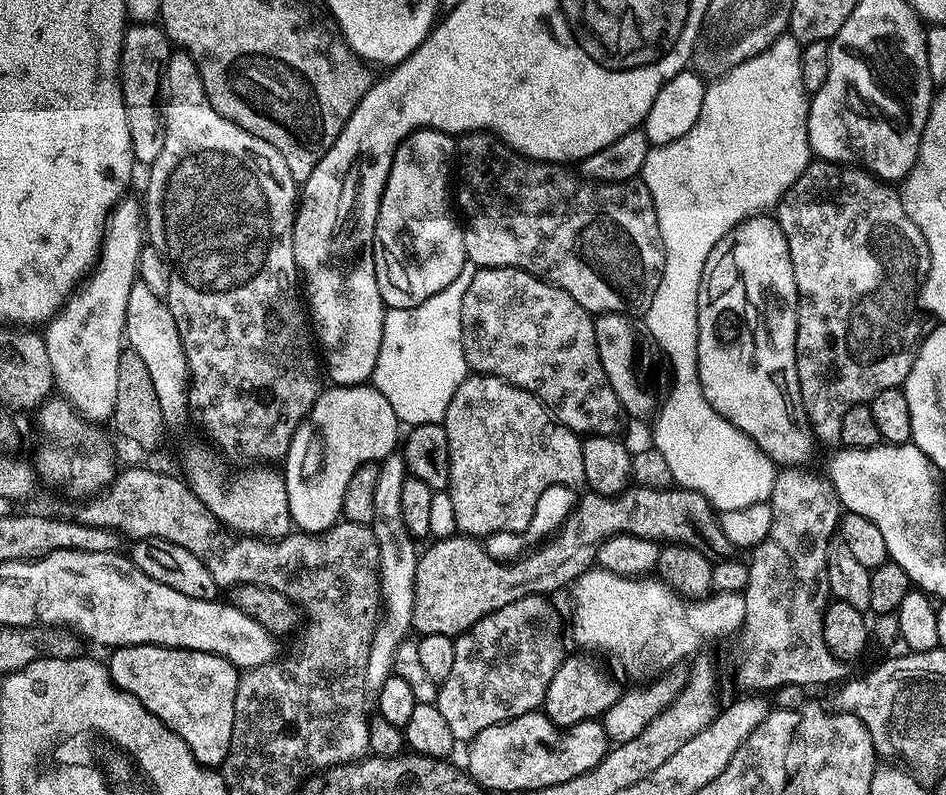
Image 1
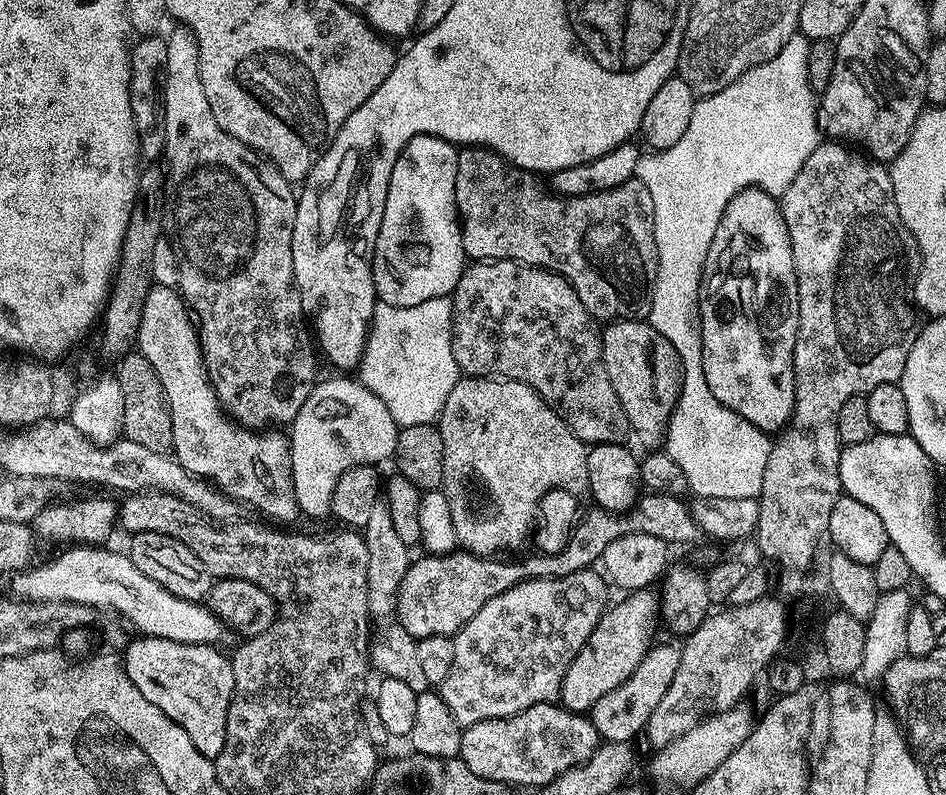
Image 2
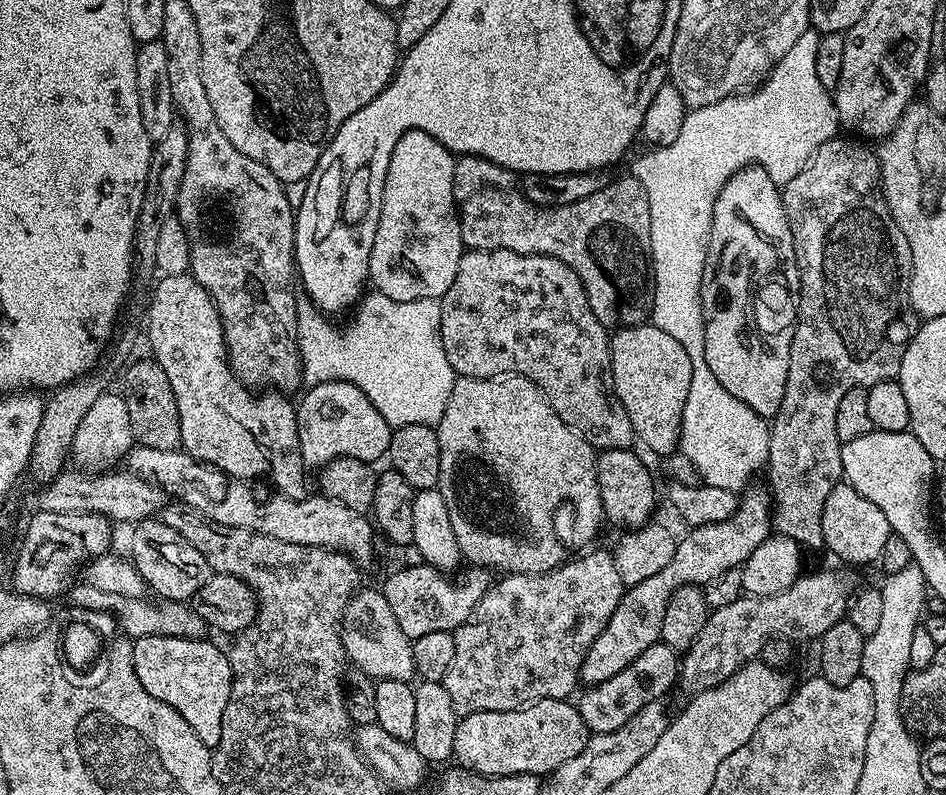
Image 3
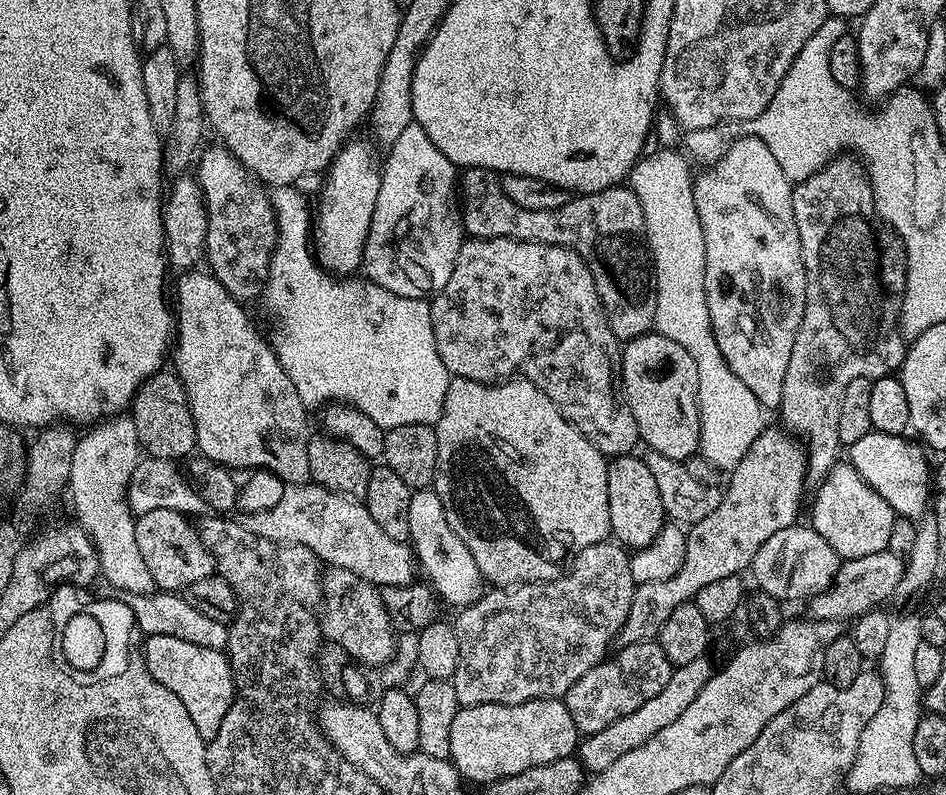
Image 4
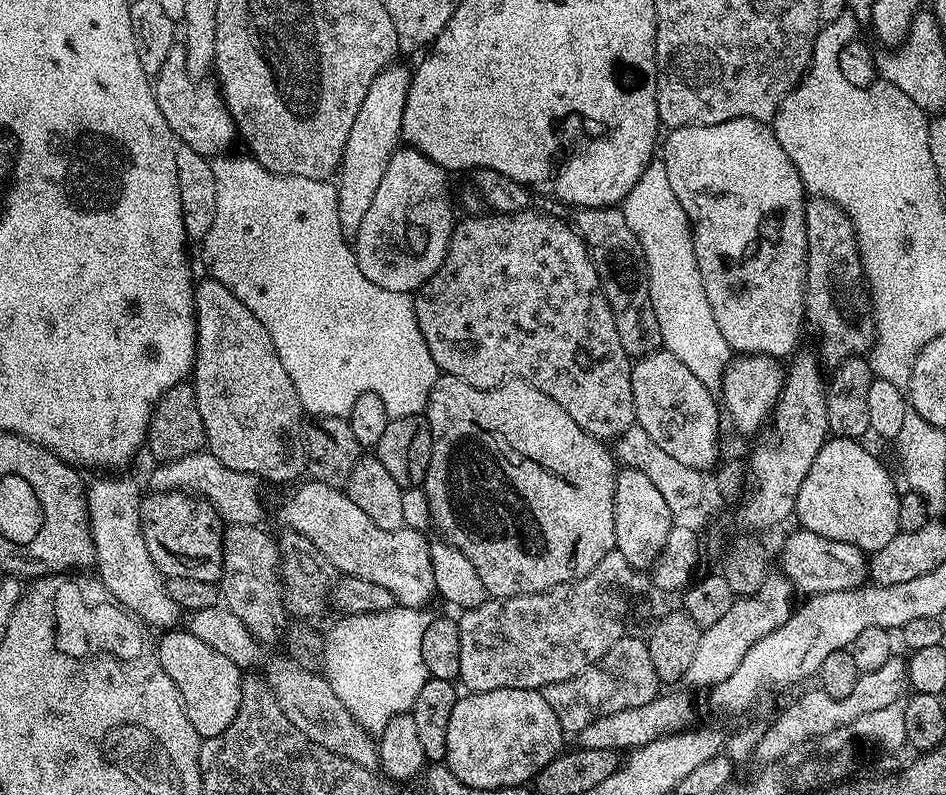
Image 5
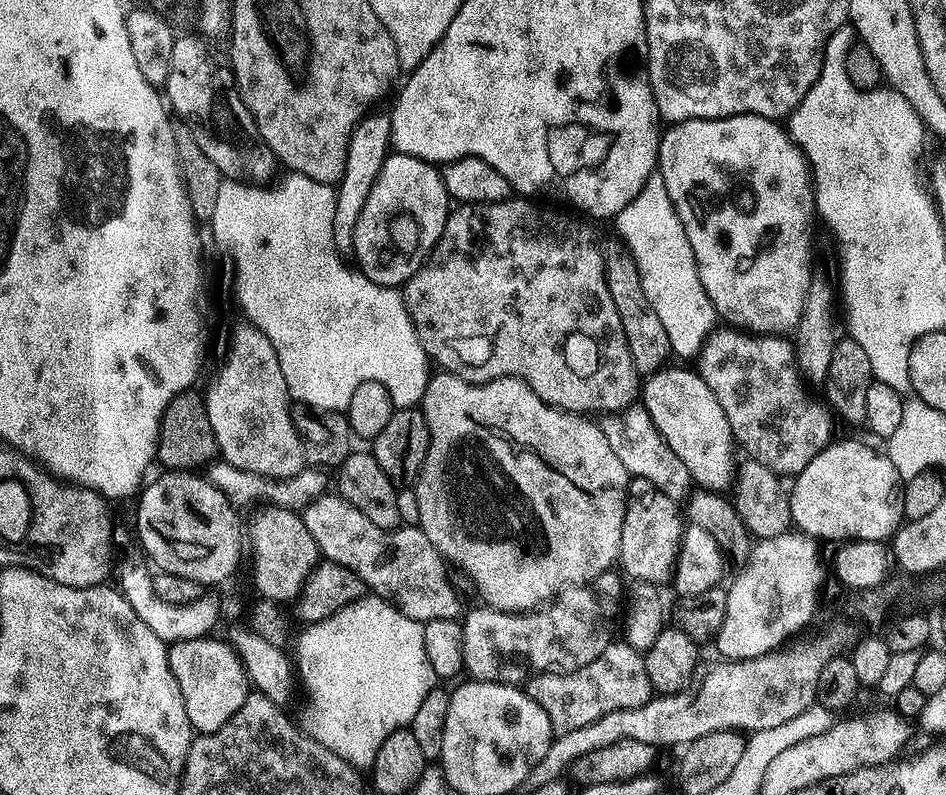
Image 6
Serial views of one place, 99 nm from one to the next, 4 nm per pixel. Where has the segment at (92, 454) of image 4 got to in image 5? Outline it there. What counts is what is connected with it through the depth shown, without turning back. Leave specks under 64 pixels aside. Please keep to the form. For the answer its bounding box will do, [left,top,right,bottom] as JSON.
[86,474,182,629]

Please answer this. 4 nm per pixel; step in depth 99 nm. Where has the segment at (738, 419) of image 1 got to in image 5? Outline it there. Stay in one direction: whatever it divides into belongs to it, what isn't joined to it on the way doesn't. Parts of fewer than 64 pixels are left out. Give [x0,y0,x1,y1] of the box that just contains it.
[662,118,808,357]

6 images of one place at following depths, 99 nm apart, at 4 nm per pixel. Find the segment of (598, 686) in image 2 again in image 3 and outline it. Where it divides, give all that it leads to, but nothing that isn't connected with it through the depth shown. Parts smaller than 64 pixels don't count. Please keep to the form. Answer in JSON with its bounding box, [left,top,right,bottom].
[580,486,774,685]

